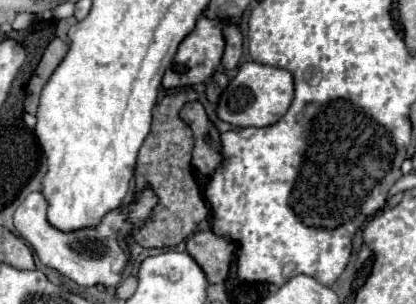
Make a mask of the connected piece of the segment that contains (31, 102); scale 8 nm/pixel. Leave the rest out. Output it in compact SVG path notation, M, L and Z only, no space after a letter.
M55 37L49 47L45 49L41 63L37 65L37 71L33 73L29 85L27 85L27 97L25 97L25 111L35 113L37 105L39 105L39 95L43 85L49 81L49 77L53 75L53 71L57 69L57 65L63 61L65 53L69 51L69 45L65 41L61 41L59 37Z

